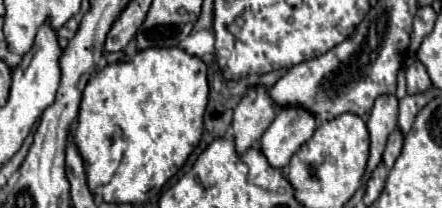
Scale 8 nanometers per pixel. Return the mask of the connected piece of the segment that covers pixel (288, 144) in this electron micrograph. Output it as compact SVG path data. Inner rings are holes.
M282 106L260 138L260 148L274 168L284 168L292 154L314 134L316 116L300 106Z

